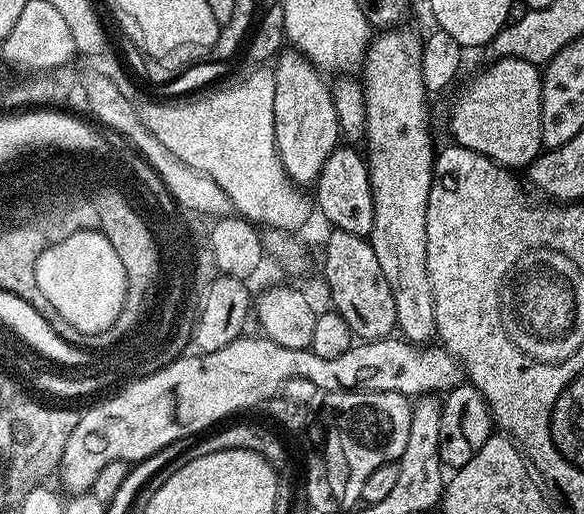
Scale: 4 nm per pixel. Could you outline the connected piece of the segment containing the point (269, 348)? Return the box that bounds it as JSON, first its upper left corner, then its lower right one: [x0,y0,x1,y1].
[57,335,465,495]

